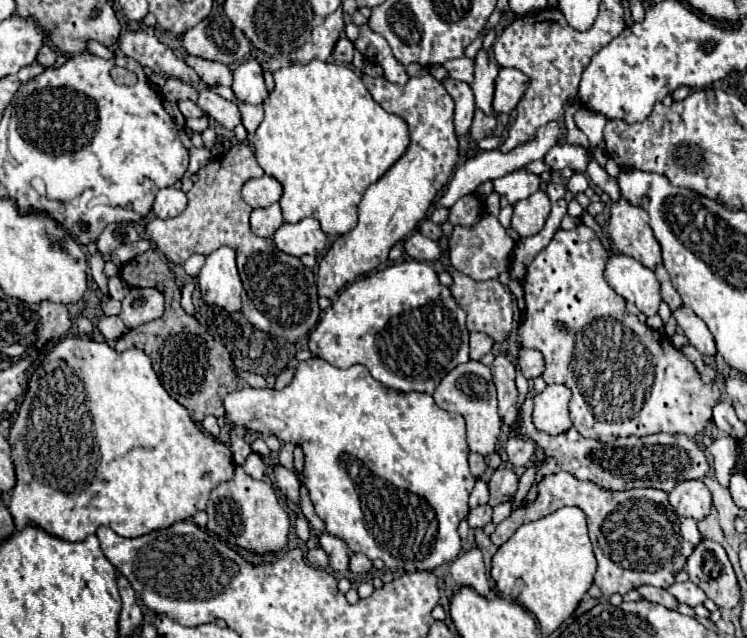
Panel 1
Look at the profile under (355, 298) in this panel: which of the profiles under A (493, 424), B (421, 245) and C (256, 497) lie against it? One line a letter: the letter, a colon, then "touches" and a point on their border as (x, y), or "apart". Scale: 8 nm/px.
A: touches (448, 373)
B: touches (420, 260)
C: apart

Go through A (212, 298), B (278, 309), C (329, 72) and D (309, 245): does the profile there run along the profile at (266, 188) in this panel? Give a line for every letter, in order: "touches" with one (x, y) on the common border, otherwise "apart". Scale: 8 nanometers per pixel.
A: apart
B: touches (242, 188)
C: touches (278, 181)
D: apart

